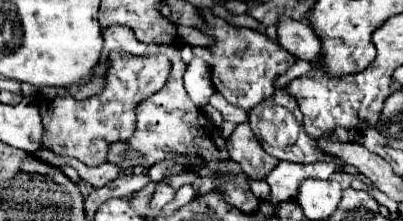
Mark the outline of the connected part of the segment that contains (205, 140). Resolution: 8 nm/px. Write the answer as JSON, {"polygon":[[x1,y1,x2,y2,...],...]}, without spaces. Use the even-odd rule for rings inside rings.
{"polygon":[[109,26,103,30,103,48,101,48,99,64,93,68,91,80,87,80,79,86,75,84,69,88,73,98,89,98,89,96,99,92,101,84,105,84,105,72,109,66,107,54,113,48,121,48,121,50,131,52,131,54,157,54,157,52,161,52,171,62,171,76,169,76,167,84,157,94,149,96,147,100,143,100,137,106,137,132,133,134,133,140,127,140,123,144,125,150,137,150,143,154,139,166,151,166,151,164,161,162,161,160,173,160,179,166,199,166,199,164,211,162,211,160,229,160,229,152,225,146,227,140,223,140,221,130,207,120,203,110,191,102,191,98,187,96,187,92,183,88,185,64,181,62,179,50,175,46,143,44,143,42,135,40,133,30,127,26],[99,78,101,78,101,84,99,84]]}

